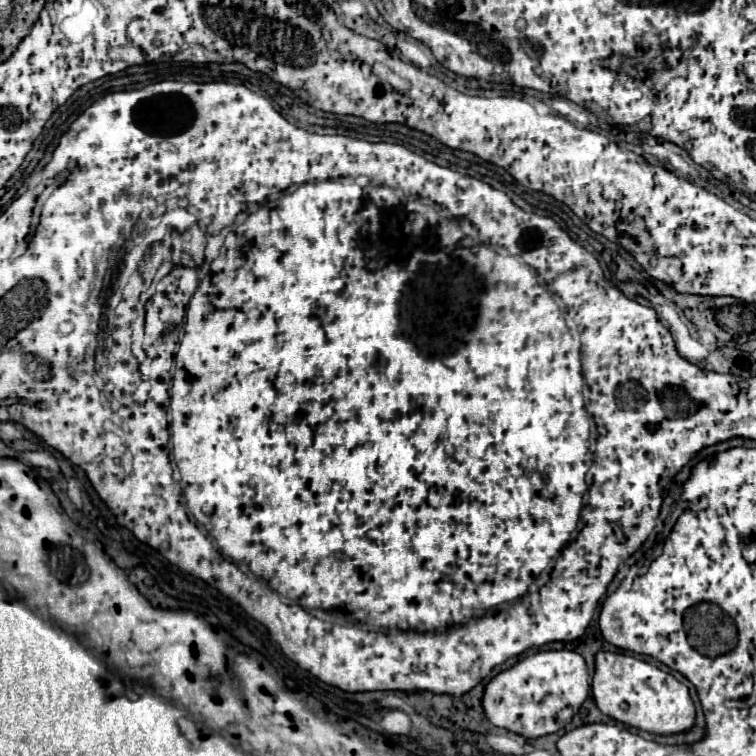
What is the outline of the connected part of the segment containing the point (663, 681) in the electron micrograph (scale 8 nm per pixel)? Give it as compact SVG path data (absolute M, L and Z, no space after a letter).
M608 651L596 654L592 696L602 714L650 734L670 736L688 732L696 722L696 708L688 688L670 672L664 672L632 654Z

